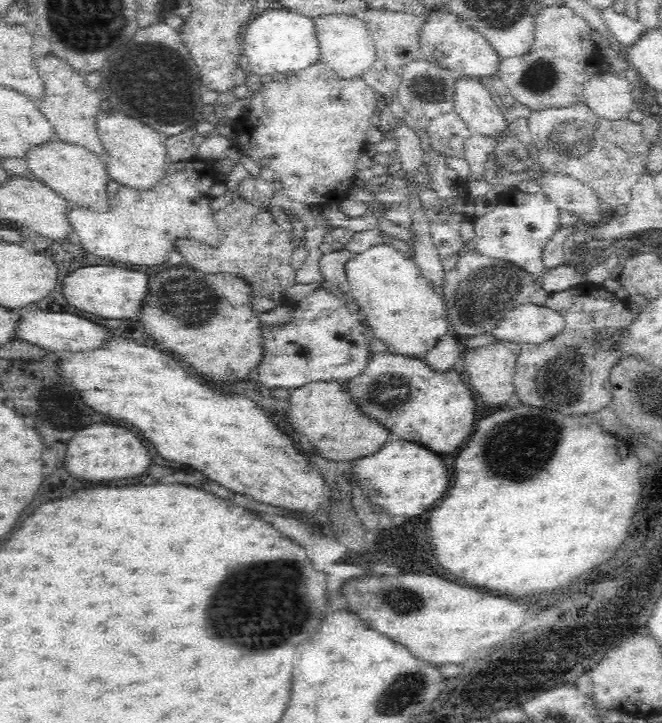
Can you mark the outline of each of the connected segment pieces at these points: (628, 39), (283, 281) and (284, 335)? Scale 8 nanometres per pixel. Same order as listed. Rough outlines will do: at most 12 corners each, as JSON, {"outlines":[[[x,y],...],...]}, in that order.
{"outlines":[[[615,13],[601,15],[611,38],[625,49],[646,31],[638,19]],[[237,197],[218,210],[216,250],[180,240],[204,274],[230,272],[258,313],[286,306],[297,234]],[[318,288],[264,330],[259,379],[288,390],[356,376],[354,300]]]}

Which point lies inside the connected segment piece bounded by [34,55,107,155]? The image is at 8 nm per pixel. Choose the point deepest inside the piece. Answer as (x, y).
(71, 108)

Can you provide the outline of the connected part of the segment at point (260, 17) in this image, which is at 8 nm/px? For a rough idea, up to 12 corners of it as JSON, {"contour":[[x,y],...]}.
{"contour":[[288,7],[255,15],[242,43],[260,77],[321,56],[313,19]]}

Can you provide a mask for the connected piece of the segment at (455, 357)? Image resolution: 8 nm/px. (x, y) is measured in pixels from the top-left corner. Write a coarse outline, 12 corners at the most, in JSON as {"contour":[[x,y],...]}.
{"contour":[[449,333],[428,352],[424,361],[432,372],[460,369],[456,337]]}

